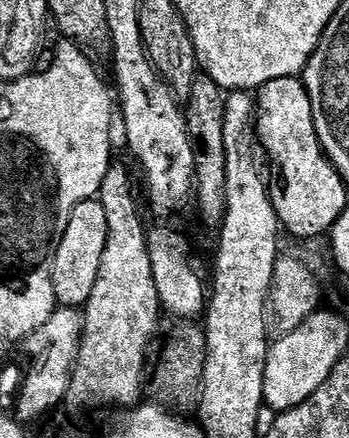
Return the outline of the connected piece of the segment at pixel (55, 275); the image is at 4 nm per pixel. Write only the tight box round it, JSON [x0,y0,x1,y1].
[51,198,109,310]

